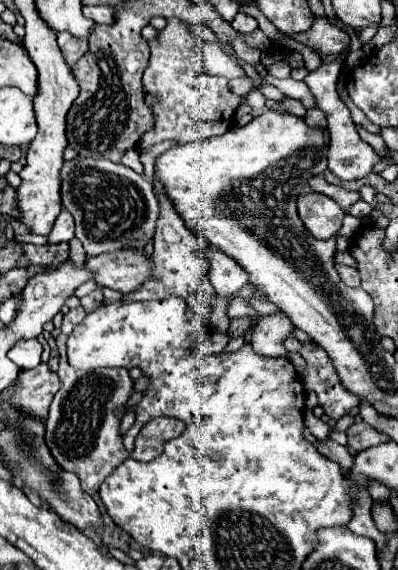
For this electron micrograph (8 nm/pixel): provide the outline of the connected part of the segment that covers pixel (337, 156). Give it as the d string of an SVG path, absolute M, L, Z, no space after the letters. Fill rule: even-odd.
M340 59L338 61L332 61L332 63L322 63L316 71L308 73L308 77L304 79L304 83L310 87L312 95L318 101L318 107L328 117L328 131L330 131L330 139L332 139L330 141L330 147L328 147L328 169L334 175L338 175L342 181L352 181L352 179L362 179L368 173L372 173L372 167L380 159L378 159L376 151L368 143L364 143L360 139L360 135L354 129L354 123L352 123L352 117L350 117L348 107L344 105L344 101L336 93L336 81L338 81L338 75L340 75L342 65L344 65L344 61L340 61Z

